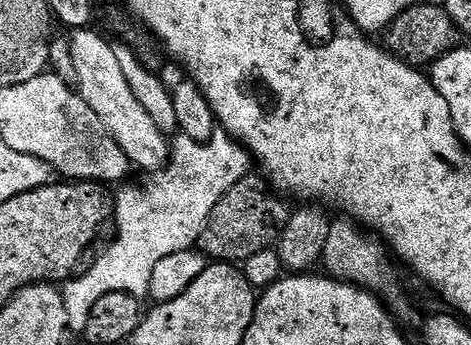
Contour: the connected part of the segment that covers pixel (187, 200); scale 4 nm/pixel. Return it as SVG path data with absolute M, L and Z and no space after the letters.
M222 129L216 130L208 143L176 138L166 166L144 174L140 183L128 182L128 187L117 195L113 223L119 226L119 236L88 269L87 275L72 278L62 288L68 320L86 321L93 305L109 293L125 293L140 301L146 300L156 265L172 253L190 251L198 244L214 207L252 167L251 152Z

